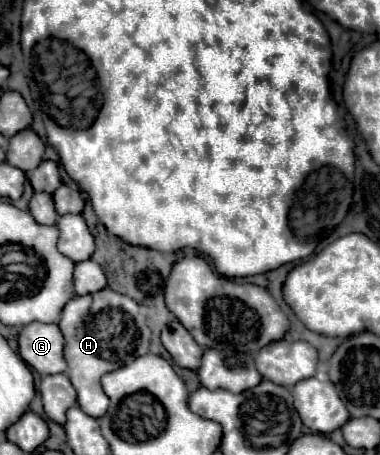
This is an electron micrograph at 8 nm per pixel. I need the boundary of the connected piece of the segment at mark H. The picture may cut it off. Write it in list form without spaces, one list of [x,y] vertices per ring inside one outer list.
[[[106,287],[94,295],[84,295],[84,297],[76,295],[62,309],[62,319],[58,327],[66,341],[64,359],[68,363],[68,377],[78,393],[78,405],[90,417],[102,417],[110,405],[110,401],[106,399],[100,387],[100,377],[104,373],[124,367],[126,359],[136,357],[138,341],[140,341],[140,355],[148,353],[150,329],[140,329],[138,325],[134,325],[134,319],[128,313],[120,309],[112,309],[112,307],[134,307],[134,305],[136,303],[130,297],[114,293],[112,289]]]

